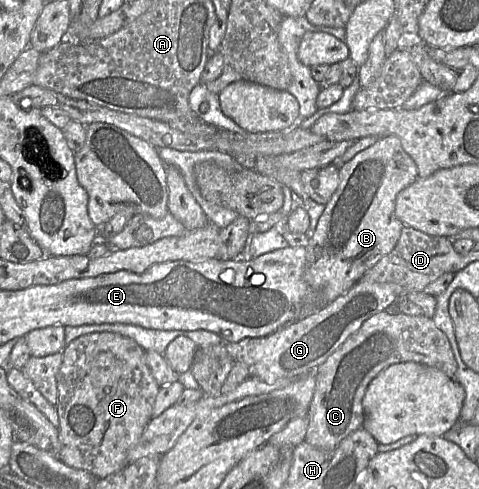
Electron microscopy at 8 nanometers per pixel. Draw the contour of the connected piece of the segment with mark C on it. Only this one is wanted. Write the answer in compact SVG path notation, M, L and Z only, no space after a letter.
M387 311L368 318L316 368L316 386L306 415L308 427L304 441L321 450L334 450L351 433L363 428L362 400L370 382L389 366L410 361L435 367L456 379L458 365L450 342L433 318Z

